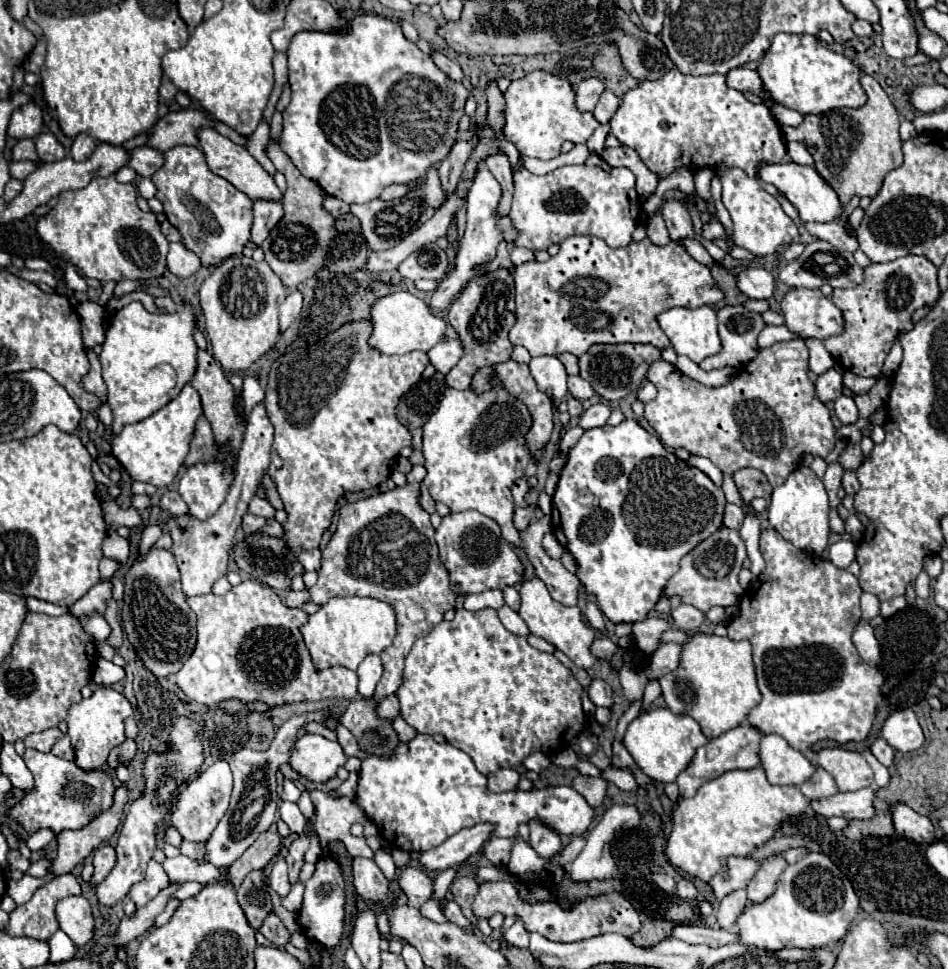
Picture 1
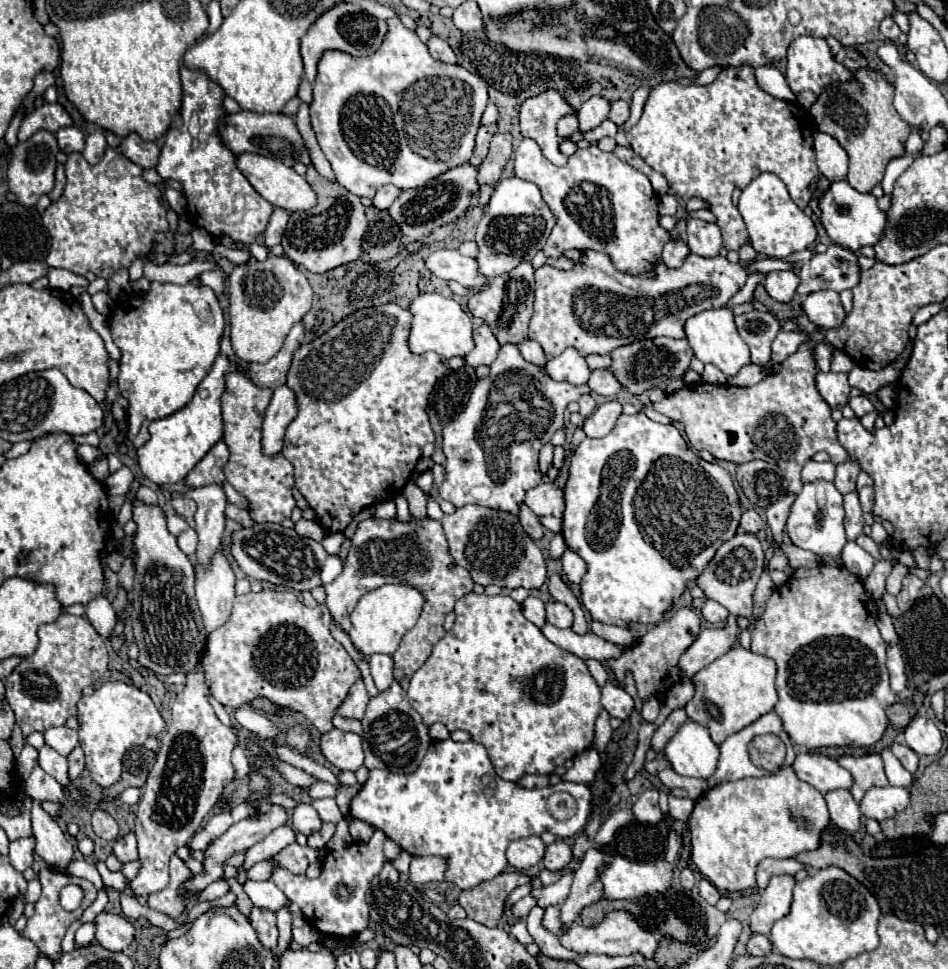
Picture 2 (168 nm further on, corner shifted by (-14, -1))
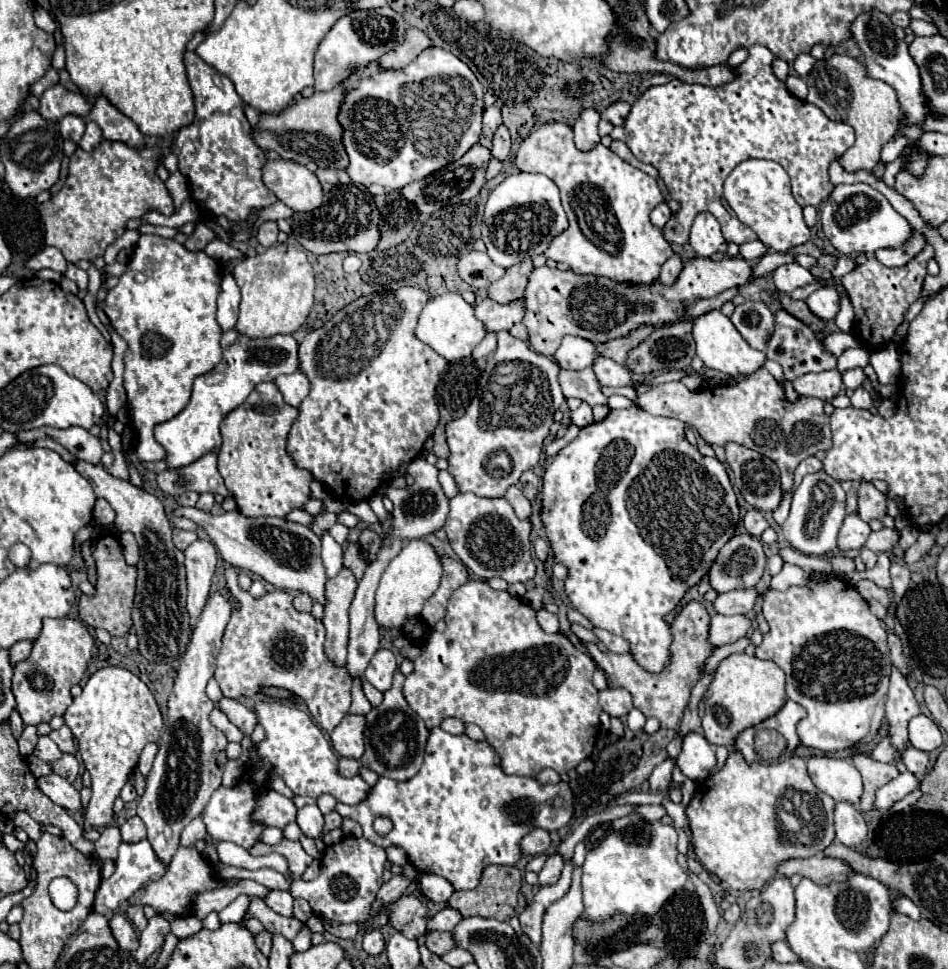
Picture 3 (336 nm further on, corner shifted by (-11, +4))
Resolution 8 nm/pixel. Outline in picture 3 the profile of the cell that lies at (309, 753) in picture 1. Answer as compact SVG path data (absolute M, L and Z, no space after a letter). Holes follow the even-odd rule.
M345 715L343 721L331 733L333 749L341 757L361 759L361 755L365 751L363 749L363 727L365 727L363 717L359 717L359 715Z

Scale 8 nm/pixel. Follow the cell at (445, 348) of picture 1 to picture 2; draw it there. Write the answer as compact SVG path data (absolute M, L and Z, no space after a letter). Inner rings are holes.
M480 324L476 330L474 330L474 350L470 354L466 354L466 364L468 366L490 366L500 350L500 342L498 338L494 338L490 326Z

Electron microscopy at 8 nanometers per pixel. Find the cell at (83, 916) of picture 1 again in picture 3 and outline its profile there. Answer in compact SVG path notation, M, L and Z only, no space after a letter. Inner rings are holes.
M119 913L111 915L109 927L111 927L111 933L113 933L113 937L117 939L117 943L119 943L119 947L121 947L123 951L129 951L129 953L137 951L137 947L139 947L139 937L137 937L131 921L129 921L125 915L119 915Z

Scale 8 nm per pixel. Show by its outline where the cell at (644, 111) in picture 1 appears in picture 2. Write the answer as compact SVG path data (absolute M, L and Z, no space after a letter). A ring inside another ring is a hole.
M728 66L708 86L698 86L698 84L680 86L678 82L658 84L650 92L638 124L632 126L626 136L628 136L630 148L648 166L652 166L656 172L660 172L668 180L670 190L676 196L680 196L682 200L702 198L708 204L708 210L712 210L712 214L718 220L718 226L724 238L724 248L740 250L740 246L748 242L748 232L738 208L732 204L732 192L736 188L746 188L750 180L762 172L774 172L788 186L792 200L800 208L806 208L812 198L820 200L822 194L828 190L830 180L824 178L816 166L812 134L814 134L814 122L808 110L804 110L802 106L794 102L778 100L770 96L768 92L764 92L754 78L752 66L738 66L738 68ZM814 180L818 180L818 184L810 188Z

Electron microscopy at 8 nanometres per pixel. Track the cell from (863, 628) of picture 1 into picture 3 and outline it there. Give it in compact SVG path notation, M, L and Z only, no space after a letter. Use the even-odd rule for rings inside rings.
M893 667L891 683L889 683L889 699L887 699L887 723L889 723L891 741L897 747L897 751L909 747L907 723L915 715L919 715L919 705L915 701L915 695L909 689L907 679L901 675L901 671Z

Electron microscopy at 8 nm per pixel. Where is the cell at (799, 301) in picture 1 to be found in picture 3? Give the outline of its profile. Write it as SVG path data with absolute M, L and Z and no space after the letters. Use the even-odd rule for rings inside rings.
M821 287L807 297L807 305L819 319L835 319L839 313L839 293L835 287Z

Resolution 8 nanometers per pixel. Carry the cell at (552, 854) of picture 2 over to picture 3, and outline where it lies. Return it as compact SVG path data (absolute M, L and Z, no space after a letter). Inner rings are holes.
M559 853L549 855L547 861L545 861L545 867L539 873L539 885L551 885L551 883L555 883L559 879L559 875L561 875L563 865L565 865L565 861L563 861L563 857Z

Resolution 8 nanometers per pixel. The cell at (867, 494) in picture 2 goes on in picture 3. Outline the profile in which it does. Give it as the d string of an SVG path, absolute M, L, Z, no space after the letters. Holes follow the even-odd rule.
M861 483L859 487L859 517L863 521L883 519L887 511L887 499L871 483Z

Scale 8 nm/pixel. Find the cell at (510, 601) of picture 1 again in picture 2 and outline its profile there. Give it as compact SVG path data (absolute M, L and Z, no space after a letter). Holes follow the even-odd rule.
M528 596L522 604L522 612L524 616L536 624L538 628L542 628L546 624L546 608L544 608L544 602L540 598L534 598L534 596Z

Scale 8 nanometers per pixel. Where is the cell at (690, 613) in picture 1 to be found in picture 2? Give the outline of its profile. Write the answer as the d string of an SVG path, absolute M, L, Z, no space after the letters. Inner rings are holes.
M706 600L704 608L702 608L702 616L704 616L708 622L712 622L712 624L724 624L726 618L728 618L728 614L730 614L730 612L728 612L722 604L718 604L718 602L714 602L714 600Z

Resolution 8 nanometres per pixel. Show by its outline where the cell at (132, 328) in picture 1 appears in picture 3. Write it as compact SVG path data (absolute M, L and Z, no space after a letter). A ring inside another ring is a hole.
M141 235L129 269L107 293L103 311L129 345L125 351L125 393L139 435L135 453L141 461L165 457L153 437L153 427L175 417L191 397L193 379L209 373L221 361L221 329L215 319L219 281L219 263L203 251L191 253L173 239Z

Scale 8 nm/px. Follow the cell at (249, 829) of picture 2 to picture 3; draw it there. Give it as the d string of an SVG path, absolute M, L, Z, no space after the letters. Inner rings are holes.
M263 789L257 797L255 809L251 813L251 821L259 823L259 825L267 825L267 827L279 827L283 829L287 823L295 821L295 805L291 799L271 791L271 789Z

